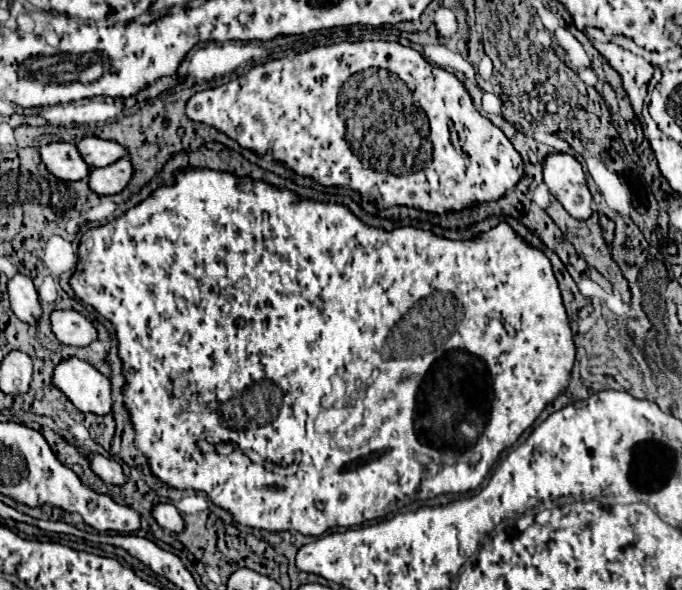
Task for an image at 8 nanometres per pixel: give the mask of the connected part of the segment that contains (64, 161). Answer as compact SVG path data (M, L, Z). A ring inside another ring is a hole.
M48 143L40 147L40 159L44 167L58 179L80 181L88 177L88 165L80 157L74 143Z

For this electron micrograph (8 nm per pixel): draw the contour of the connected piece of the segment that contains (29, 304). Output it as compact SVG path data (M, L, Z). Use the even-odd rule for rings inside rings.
M16 273L12 279L8 279L6 287L8 287L10 309L14 311L14 315L24 323L34 325L36 319L40 317L40 303L32 279L22 273Z

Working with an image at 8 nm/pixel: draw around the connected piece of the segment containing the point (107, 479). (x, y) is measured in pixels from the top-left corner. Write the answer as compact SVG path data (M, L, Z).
M88 453L88 463L90 469L104 481L104 483L112 483L112 485L122 485L126 481L120 463L116 463L114 459L106 459L98 453Z

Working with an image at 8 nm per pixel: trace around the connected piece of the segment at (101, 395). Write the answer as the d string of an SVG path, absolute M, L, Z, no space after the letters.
M76 357L58 361L54 367L52 385L60 389L82 413L106 415L112 411L110 381L86 361Z

